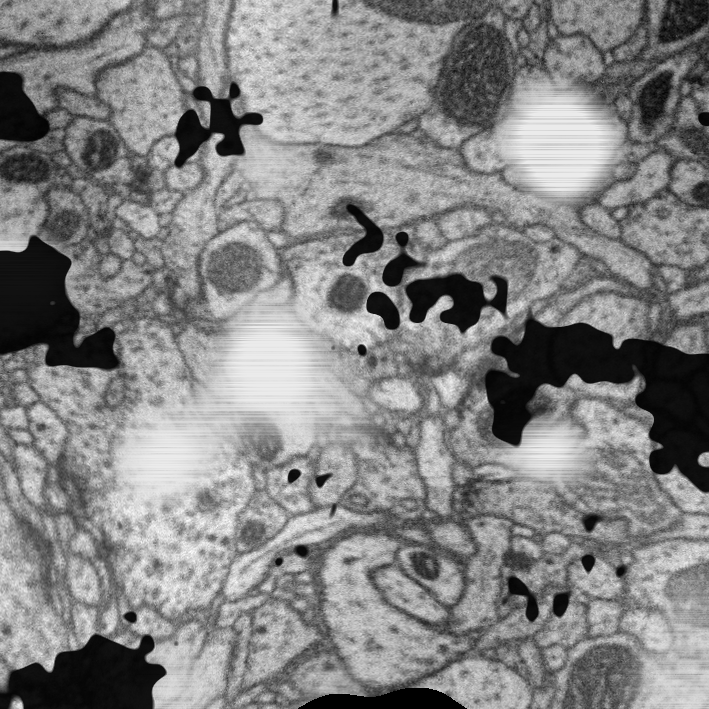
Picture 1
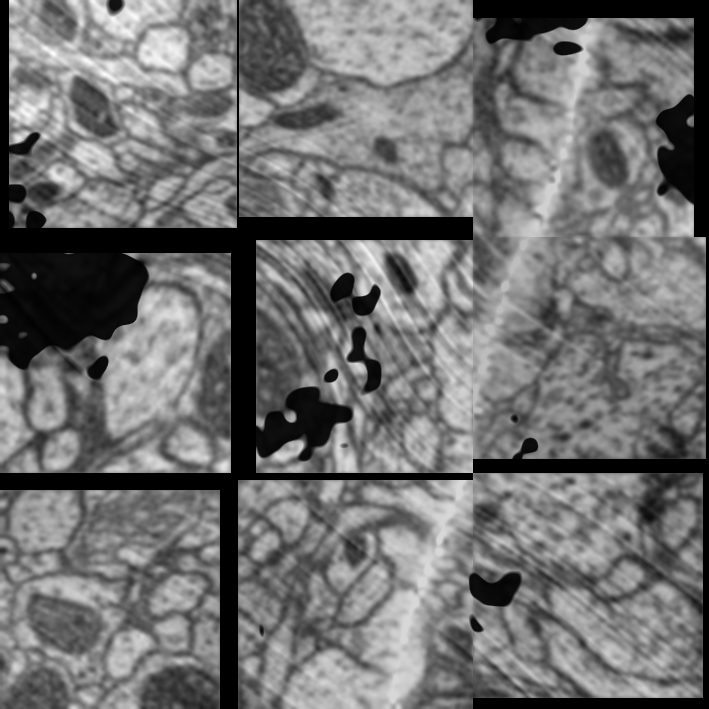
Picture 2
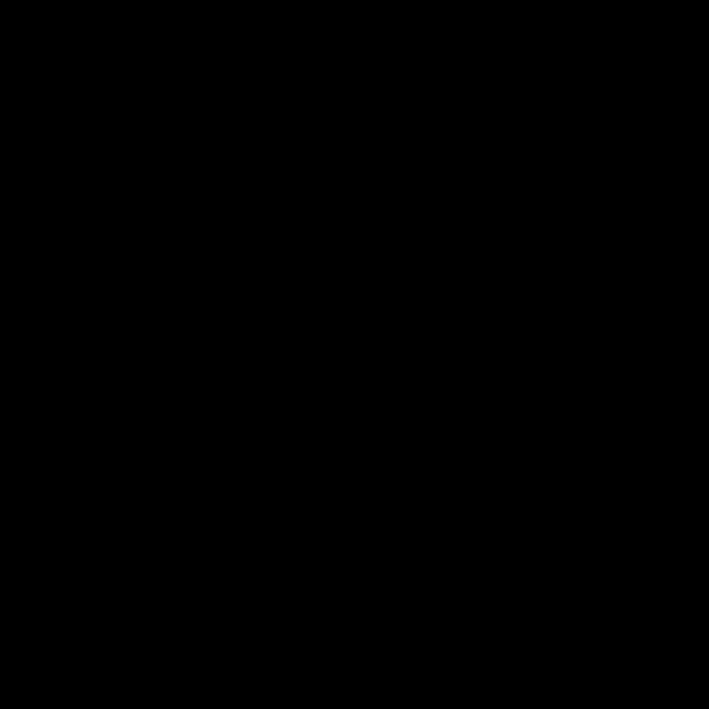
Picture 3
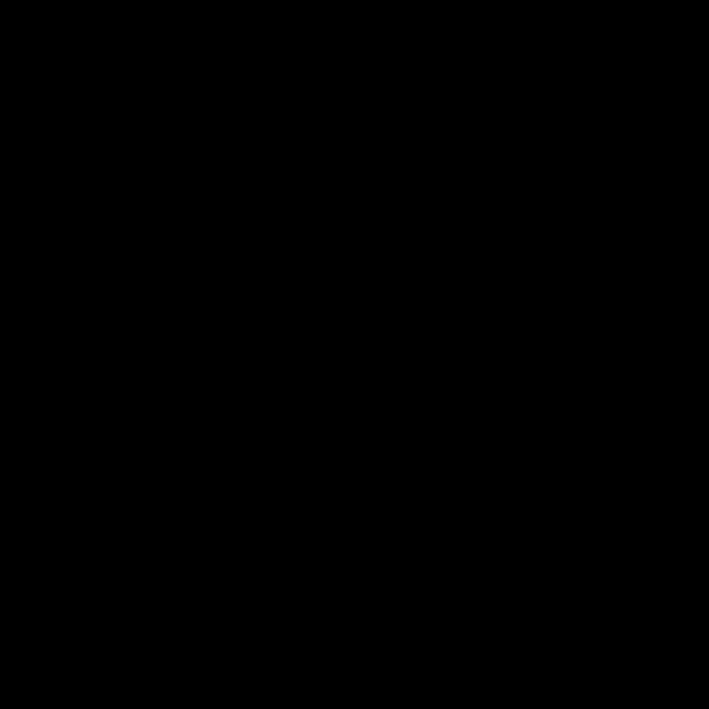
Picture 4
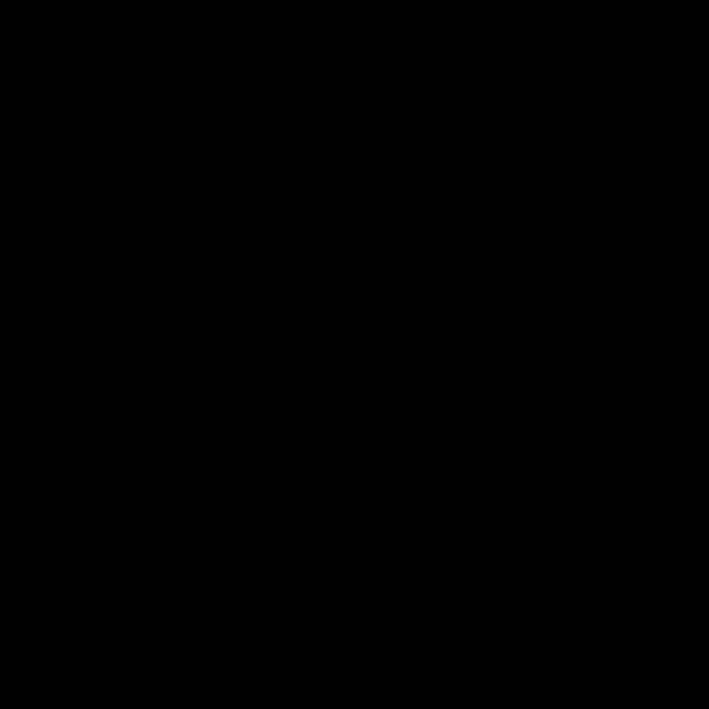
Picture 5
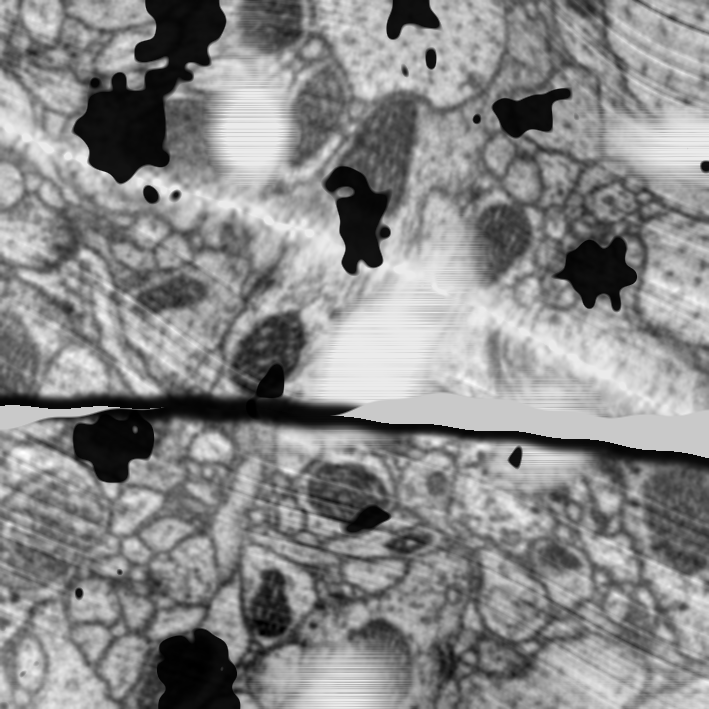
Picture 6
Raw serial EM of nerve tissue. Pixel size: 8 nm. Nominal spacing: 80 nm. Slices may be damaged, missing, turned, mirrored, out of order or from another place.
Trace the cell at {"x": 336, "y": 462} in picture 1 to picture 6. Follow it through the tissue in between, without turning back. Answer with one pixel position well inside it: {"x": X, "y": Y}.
{"x": 295, "y": 445}

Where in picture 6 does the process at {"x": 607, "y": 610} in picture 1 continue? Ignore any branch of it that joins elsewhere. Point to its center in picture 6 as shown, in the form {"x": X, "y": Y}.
{"x": 92, "y": 639}

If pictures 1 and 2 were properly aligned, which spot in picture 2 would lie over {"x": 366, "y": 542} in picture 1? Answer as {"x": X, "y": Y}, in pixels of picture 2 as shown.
{"x": 395, "y": 526}

